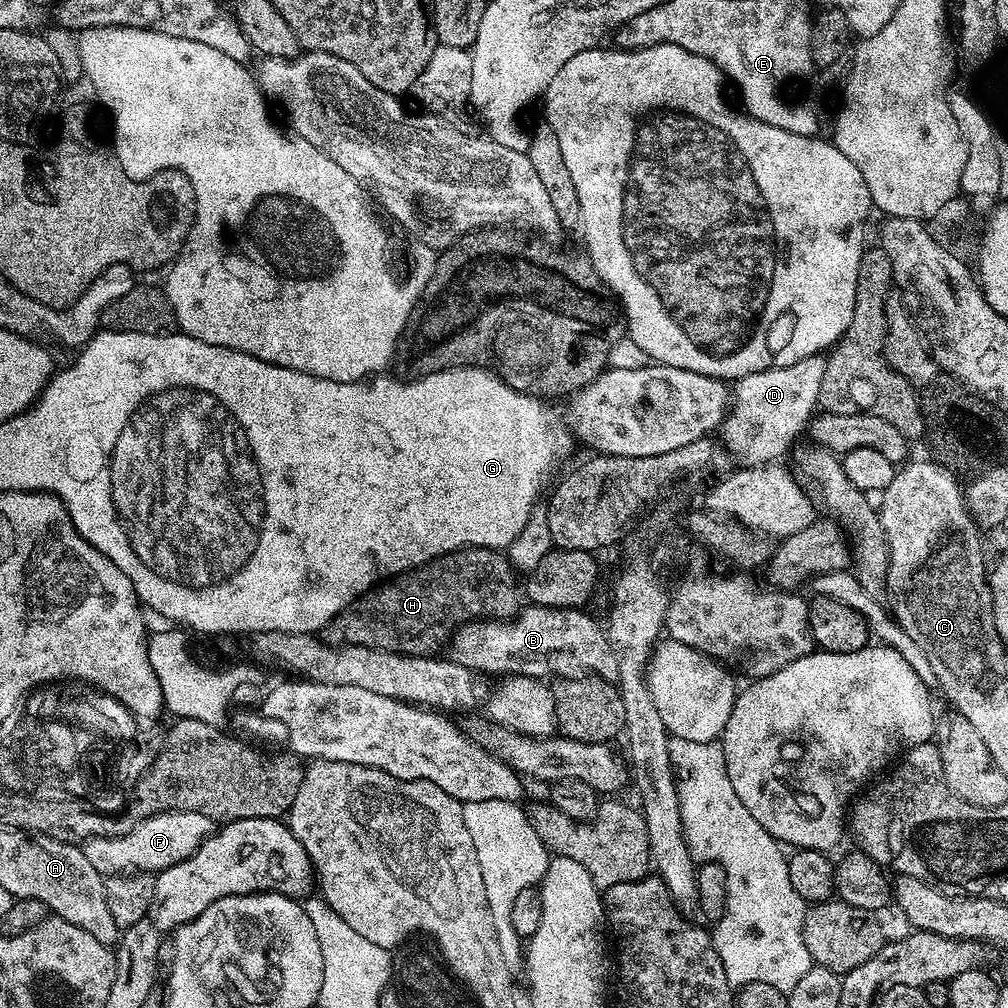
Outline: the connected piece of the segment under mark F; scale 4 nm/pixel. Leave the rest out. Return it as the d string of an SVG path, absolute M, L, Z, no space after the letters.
M170 810L159 812L134 826L121 836L98 838L91 836L83 841L86 862L94 866L101 876L115 876L118 872L150 872L159 874L170 866L182 862L198 850L198 846L214 831L214 821L206 814L194 814L194 810Z

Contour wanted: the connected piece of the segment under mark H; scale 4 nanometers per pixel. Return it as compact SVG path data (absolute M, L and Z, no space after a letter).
M459 548L458 550L454 550L453 552L447 552L445 556L439 556L437 560L430 561L429 564L423 564L422 566L418 566L417 568L411 568L408 572L401 572L399 576L393 576L391 578L385 579L383 582L376 585L375 588L369 588L367 592L364 593L363 596L359 596L359 598L352 603L350 606L346 606L342 611L339 612L337 616L335 616L329 624L326 625L325 628L322 629L322 639L325 644L329 646L343 646L346 644L367 644L369 648L381 648L384 652L401 652L404 656L426 656L431 657L433 654L439 653L436 652L439 650L440 647L447 645L449 643L450 637L453 635L454 629L459 625L461 622L480 622L483 621L485 618L491 618L493 620L502 620L505 621L509 618L515 617L517 613L520 612L522 608L522 592L521 589L518 587L518 580L516 584L516 576L512 573L512 564L510 561L507 560L505 553L503 551L497 550L495 548Z

